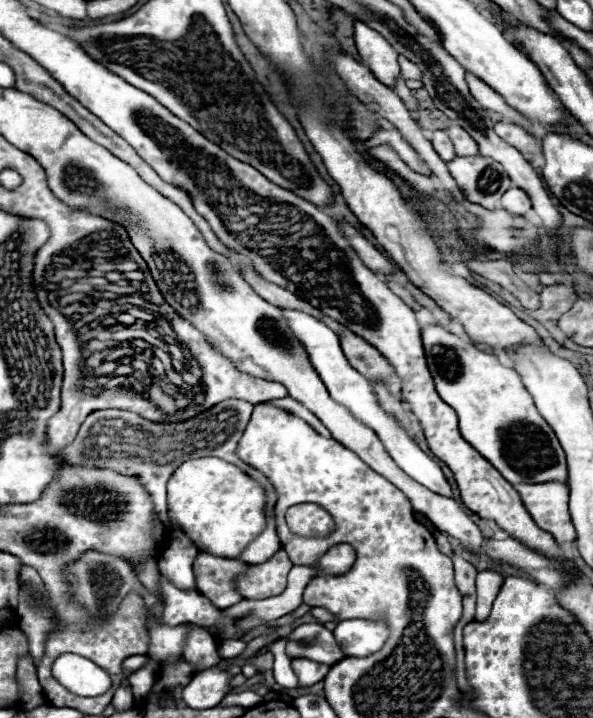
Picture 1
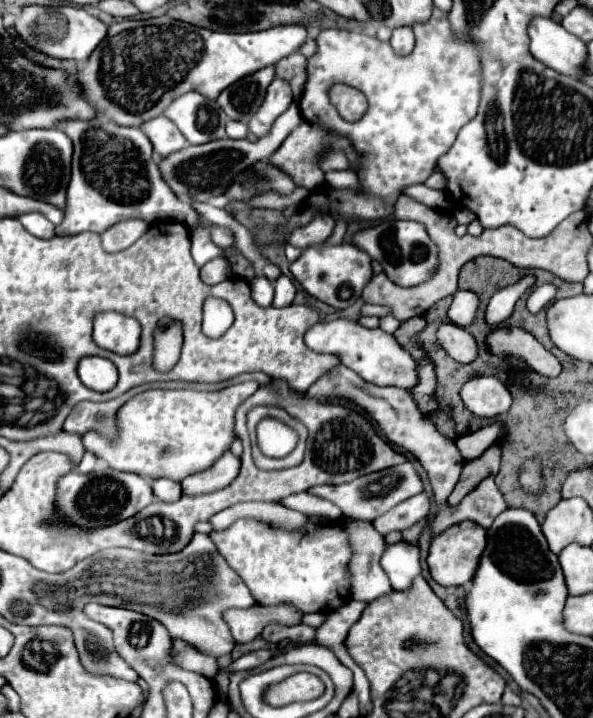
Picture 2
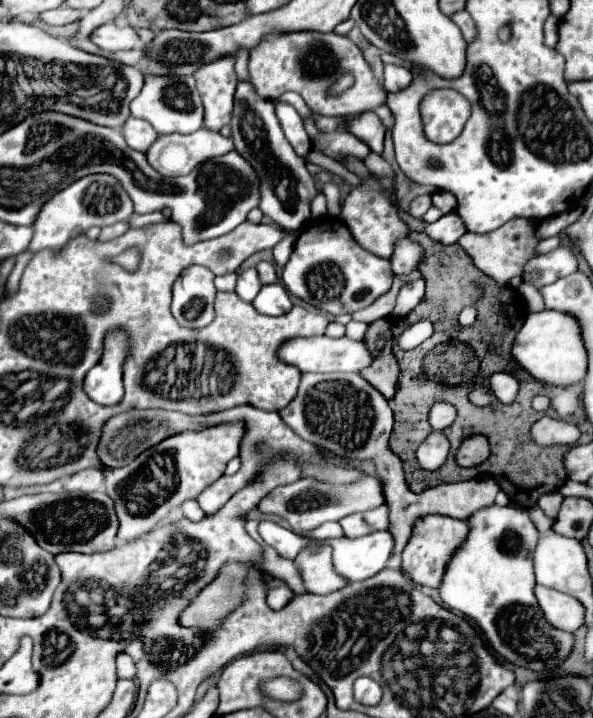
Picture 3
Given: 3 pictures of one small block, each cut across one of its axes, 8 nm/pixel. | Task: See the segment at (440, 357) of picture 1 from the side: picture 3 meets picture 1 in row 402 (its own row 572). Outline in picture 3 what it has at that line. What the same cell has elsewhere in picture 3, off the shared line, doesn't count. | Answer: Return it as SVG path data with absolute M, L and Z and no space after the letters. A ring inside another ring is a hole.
M488 506L482 508L478 512L474 512L468 518L468 538L464 540L464 544L460 546L458 554L452 556L442 586L438 588L442 602L450 608L450 610L458 610L466 616L470 616L484 632L484 636L488 638L488 644L510 664L522 666L522 668L530 668L530 670L538 670L538 662L564 662L574 646L574 636L570 632L562 632L558 628L554 628L546 618L544 612L538 606L538 600L534 596L534 562L532 562L532 554L534 554L534 546L540 538L540 532L536 530L534 522L530 520L526 510L520 508L512 508L512 506Z

